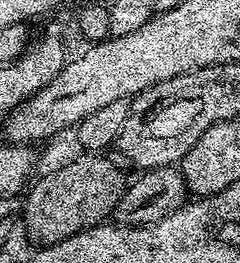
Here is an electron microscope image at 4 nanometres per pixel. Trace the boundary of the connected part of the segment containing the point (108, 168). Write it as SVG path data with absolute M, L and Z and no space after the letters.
M104 154L81 157L46 173L27 189L24 204L22 200L22 225L33 245L57 244L82 230L105 223L115 213L118 198L122 198L126 187L123 170Z

